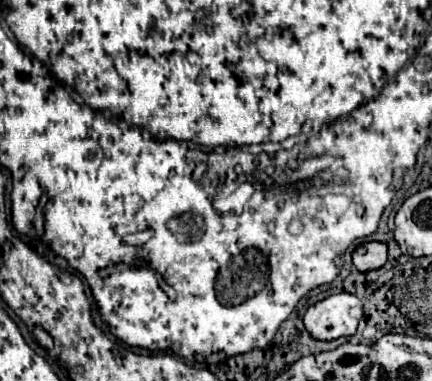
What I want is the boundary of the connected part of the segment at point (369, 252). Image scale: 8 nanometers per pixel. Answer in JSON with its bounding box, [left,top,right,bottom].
[352,241,388,273]

